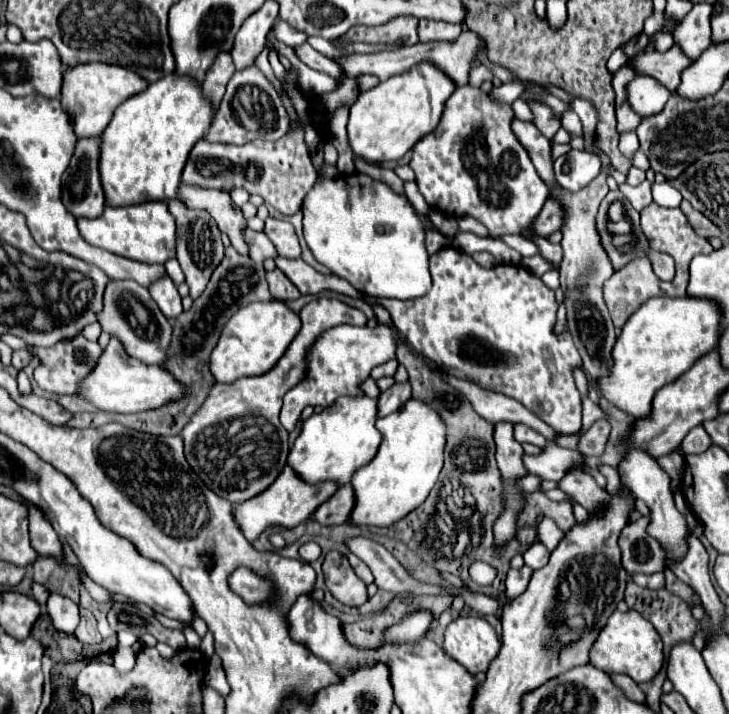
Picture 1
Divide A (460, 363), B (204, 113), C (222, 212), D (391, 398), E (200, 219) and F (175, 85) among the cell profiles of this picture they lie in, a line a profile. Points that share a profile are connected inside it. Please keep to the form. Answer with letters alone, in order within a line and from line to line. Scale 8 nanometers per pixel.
A
B F
C
D
E

